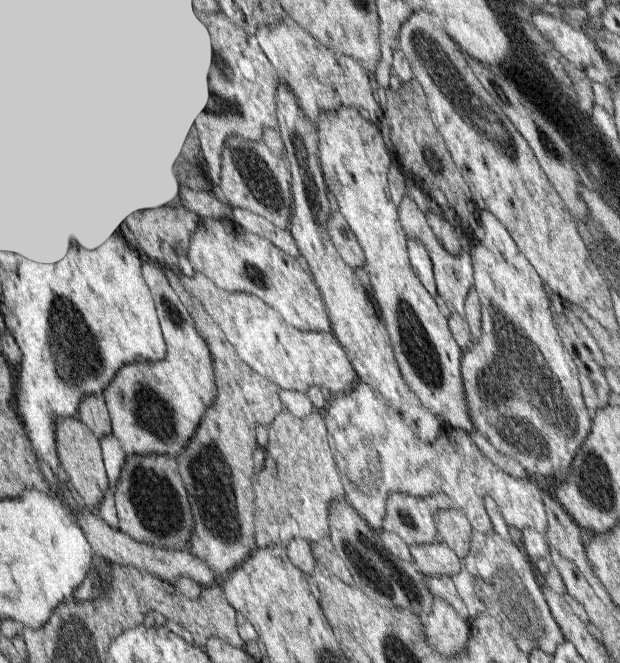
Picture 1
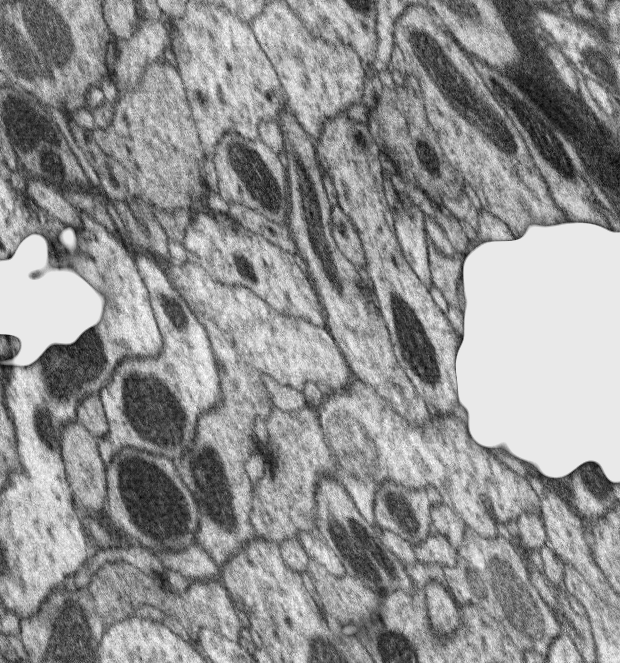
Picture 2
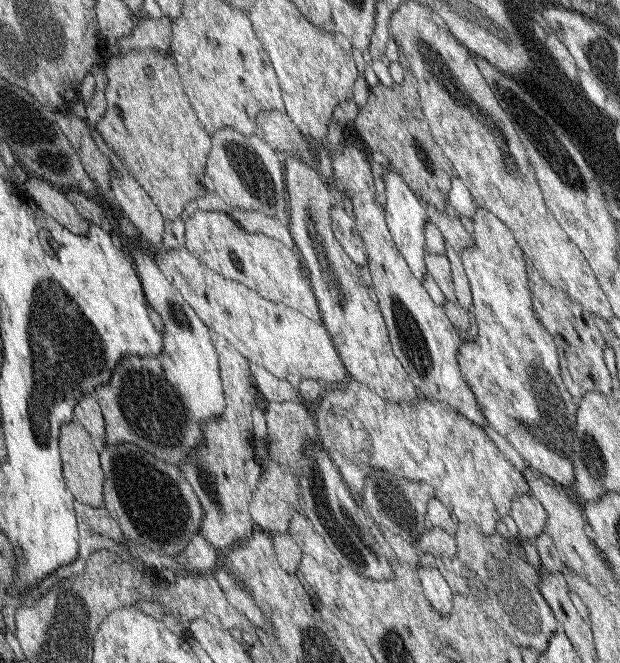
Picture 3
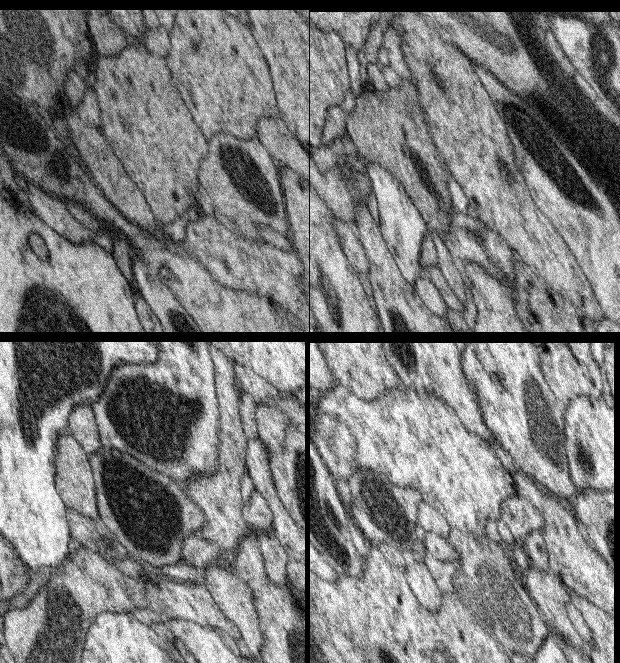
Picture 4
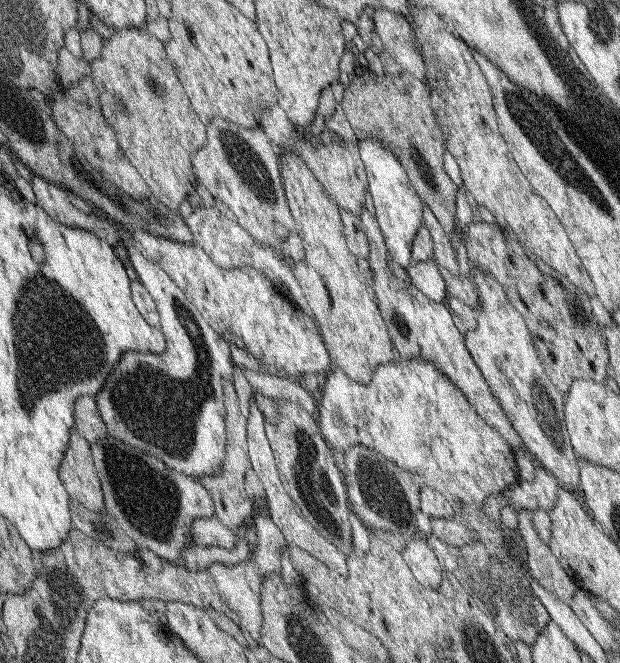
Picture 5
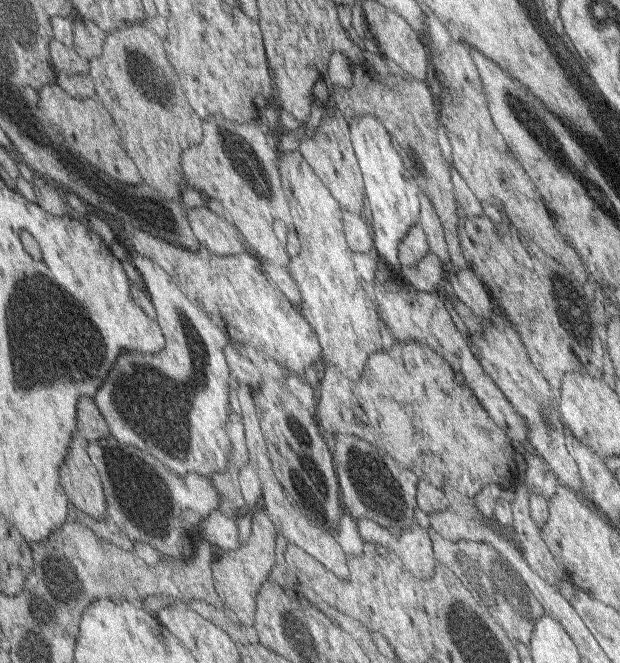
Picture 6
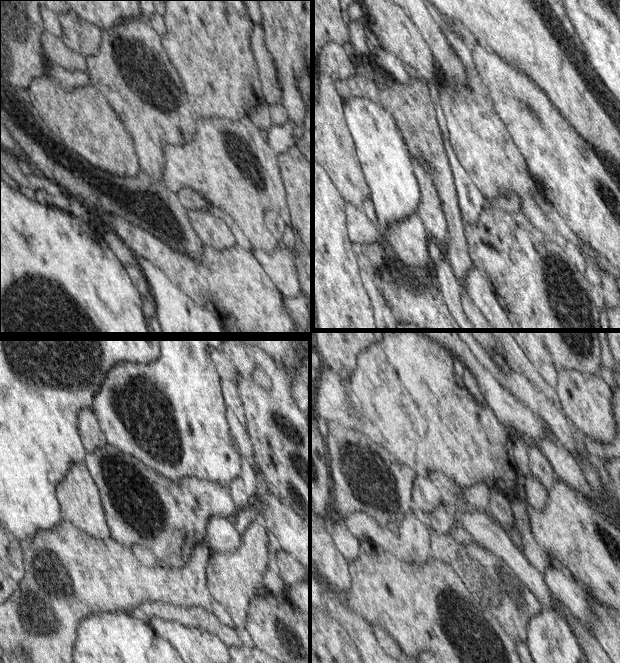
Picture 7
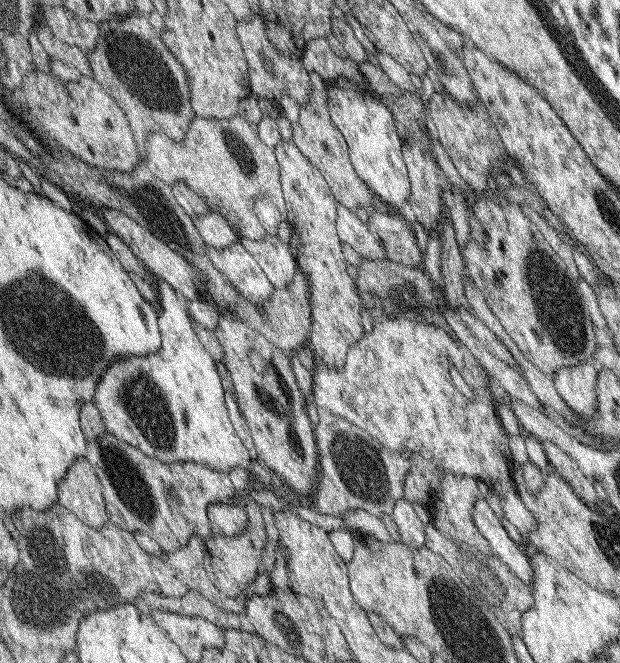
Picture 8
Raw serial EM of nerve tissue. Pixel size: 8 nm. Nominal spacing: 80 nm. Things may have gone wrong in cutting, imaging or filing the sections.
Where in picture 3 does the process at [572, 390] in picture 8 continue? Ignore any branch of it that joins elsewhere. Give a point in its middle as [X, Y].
[610, 453]

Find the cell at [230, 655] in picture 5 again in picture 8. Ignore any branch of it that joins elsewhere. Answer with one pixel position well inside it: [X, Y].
[195, 635]

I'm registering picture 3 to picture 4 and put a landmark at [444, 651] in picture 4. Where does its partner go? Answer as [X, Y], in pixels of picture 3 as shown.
[450, 640]

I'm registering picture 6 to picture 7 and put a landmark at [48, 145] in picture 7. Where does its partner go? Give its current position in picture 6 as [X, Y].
[48, 145]

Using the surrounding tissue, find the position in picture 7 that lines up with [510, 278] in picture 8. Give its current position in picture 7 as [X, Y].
[515, 274]

